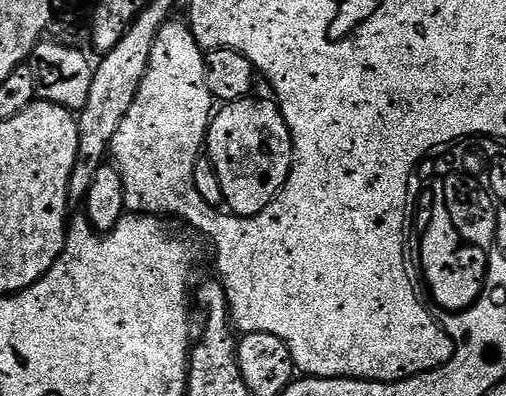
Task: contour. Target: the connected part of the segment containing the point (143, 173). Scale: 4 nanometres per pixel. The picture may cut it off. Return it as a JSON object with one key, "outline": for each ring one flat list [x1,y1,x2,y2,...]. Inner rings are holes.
{"outline":[[176,20,165,23,156,35,147,73,139,86,139,94,131,110,127,110,127,118,123,118,119,130,115,130,115,138,109,147,112,163,123,174,126,213,165,218,170,212,171,215,186,220,198,233,205,229,211,218,217,220,222,215,218,209,203,202,203,194,195,190,195,166,202,159,209,122,215,108,214,98,207,86,204,53,186,23,183,25]]}

